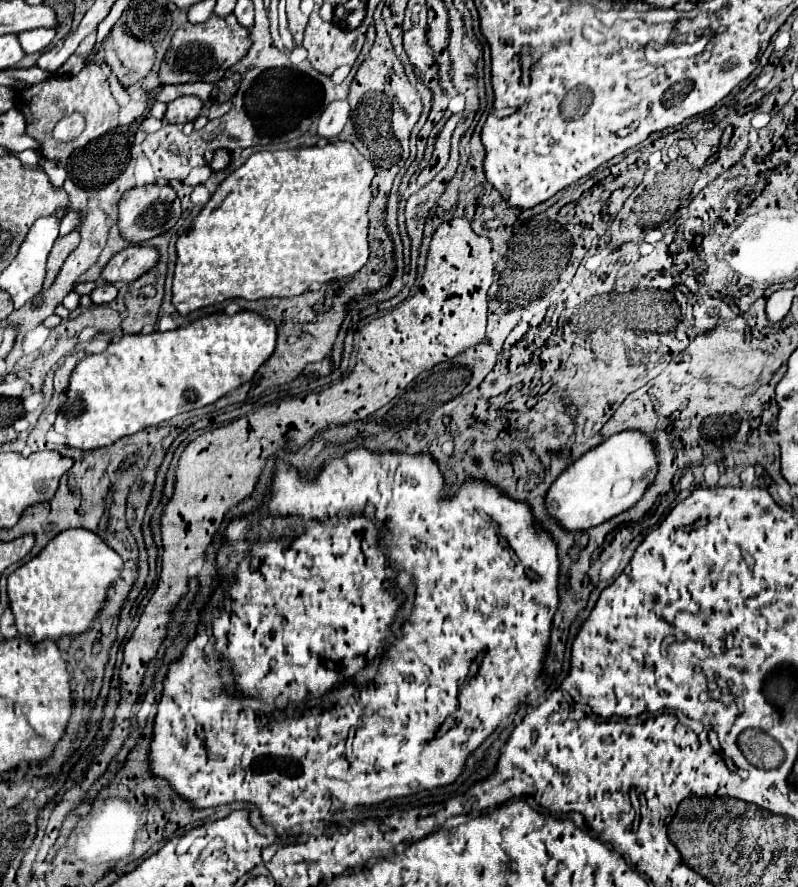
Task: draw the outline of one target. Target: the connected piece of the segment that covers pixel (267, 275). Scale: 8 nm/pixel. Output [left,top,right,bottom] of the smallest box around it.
[172,141,374,315]

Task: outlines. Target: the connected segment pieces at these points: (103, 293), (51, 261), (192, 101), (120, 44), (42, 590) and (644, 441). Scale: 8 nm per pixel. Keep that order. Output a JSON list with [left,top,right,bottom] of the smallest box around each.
[[90,283,118,303],[44,231,80,289],[164,97,202,123],[102,23,154,85],[8,527,122,643],[546,429,658,531]]

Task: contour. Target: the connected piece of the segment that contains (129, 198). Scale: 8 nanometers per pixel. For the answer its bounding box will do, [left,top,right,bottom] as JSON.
[118,183,180,243]

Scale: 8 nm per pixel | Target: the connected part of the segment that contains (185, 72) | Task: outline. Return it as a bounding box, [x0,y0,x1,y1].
[158,13,252,85]

